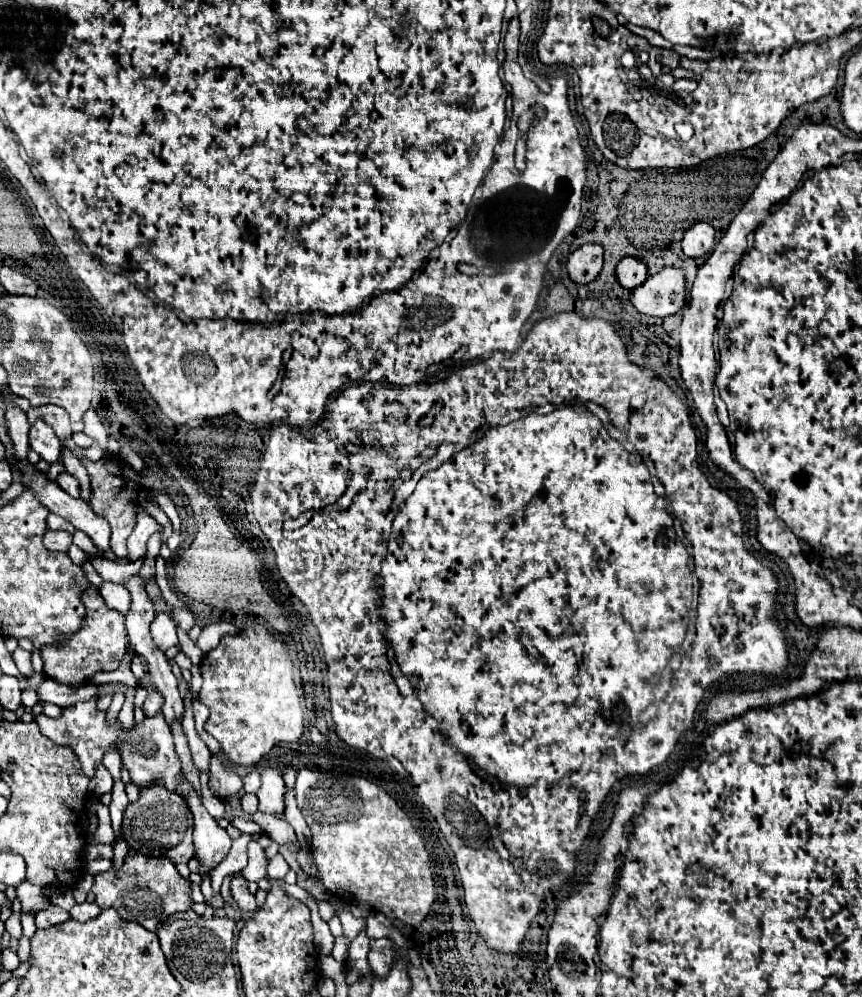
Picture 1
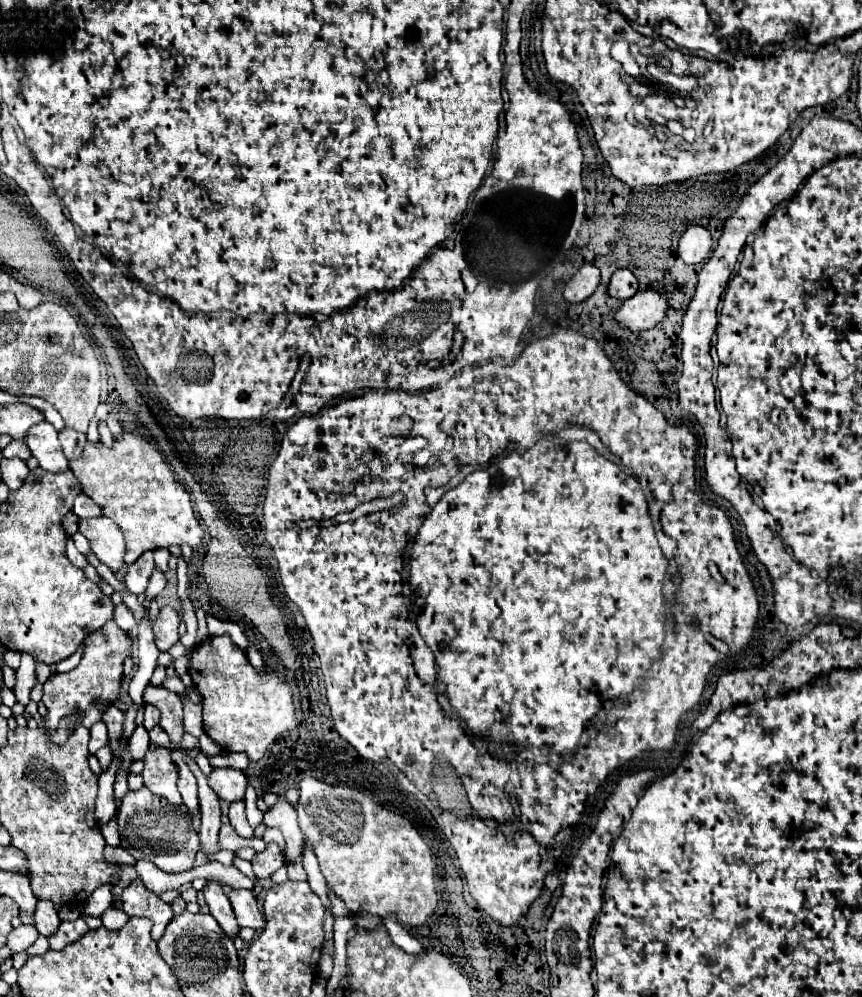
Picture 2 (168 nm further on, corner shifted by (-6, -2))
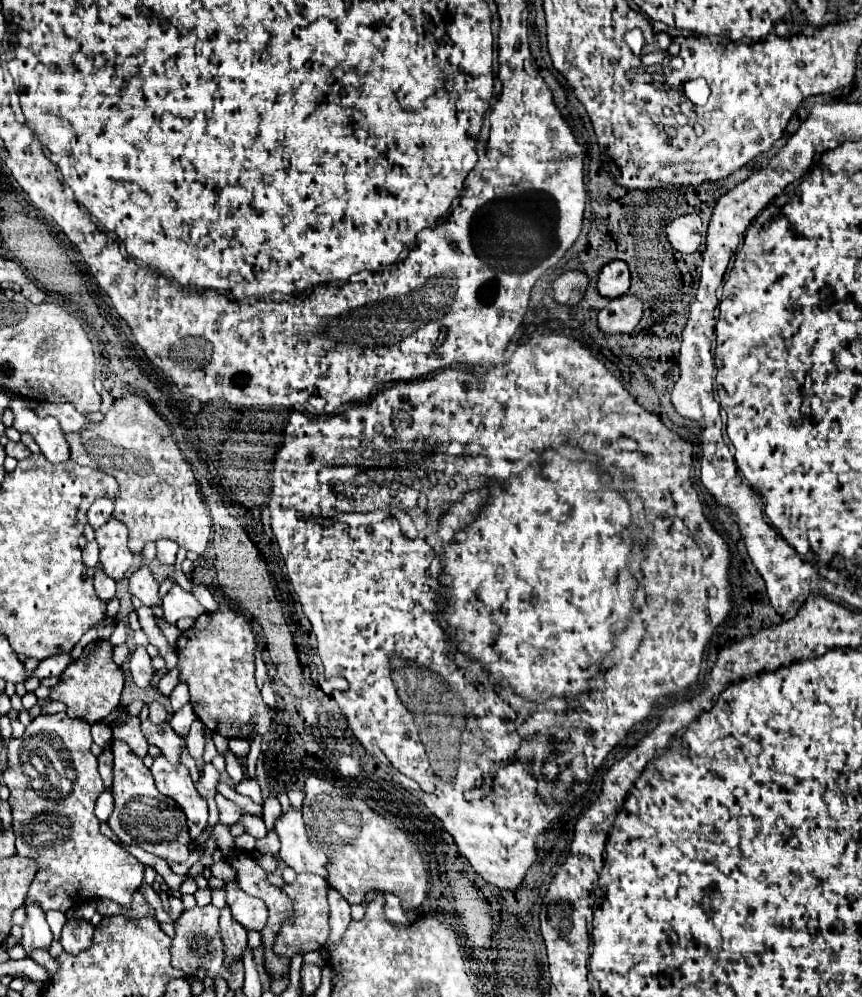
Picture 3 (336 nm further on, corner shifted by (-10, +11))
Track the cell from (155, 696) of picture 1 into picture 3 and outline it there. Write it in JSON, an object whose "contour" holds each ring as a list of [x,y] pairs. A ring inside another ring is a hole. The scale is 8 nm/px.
{"contour":[[[152,702],[150,706],[150,722],[154,722],[154,724],[160,724],[160,722],[166,722],[168,720],[168,712],[166,712],[166,708],[162,706],[162,704],[158,704],[158,702]]]}

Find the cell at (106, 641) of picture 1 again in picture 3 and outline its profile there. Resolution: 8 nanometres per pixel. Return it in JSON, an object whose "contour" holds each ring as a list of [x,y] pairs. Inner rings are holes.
{"contour":[[[96,640],[90,642],[82,656],[68,664],[68,668],[62,672],[60,682],[50,690],[50,700],[58,700],[66,704],[66,714],[70,718],[84,718],[86,722],[102,722],[106,716],[110,716],[116,706],[120,704],[120,692],[124,686],[124,674],[120,666],[112,660],[114,646],[108,640]]]}

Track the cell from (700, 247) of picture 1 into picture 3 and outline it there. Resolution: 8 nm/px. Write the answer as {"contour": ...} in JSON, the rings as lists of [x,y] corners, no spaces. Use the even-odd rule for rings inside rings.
{"contour":[[[686,214],[686,216],[674,218],[666,226],[666,236],[668,236],[674,250],[684,252],[684,254],[696,252],[704,240],[704,228],[702,228],[700,216]]]}

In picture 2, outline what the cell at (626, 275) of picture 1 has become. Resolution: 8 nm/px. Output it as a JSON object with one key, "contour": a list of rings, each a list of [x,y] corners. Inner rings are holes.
{"contour":[[[618,269],[608,283],[608,295],[612,295],[614,299],[628,299],[632,295],[636,295],[638,291],[638,281],[634,277],[632,271],[628,269]]]}

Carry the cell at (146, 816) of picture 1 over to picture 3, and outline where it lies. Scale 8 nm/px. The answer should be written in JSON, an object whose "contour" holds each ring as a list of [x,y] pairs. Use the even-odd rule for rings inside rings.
{"contour":[[[112,742],[114,752],[114,812],[108,818],[108,826],[112,832],[126,844],[140,846],[146,852],[152,852],[164,860],[170,862],[186,862],[190,856],[190,834],[188,824],[184,818],[184,812],[172,798],[164,798],[156,790],[156,784],[152,782],[152,772],[142,764],[138,756],[132,754],[132,750],[122,742]]]}

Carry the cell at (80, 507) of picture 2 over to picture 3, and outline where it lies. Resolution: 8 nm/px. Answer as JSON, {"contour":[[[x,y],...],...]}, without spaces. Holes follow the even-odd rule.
{"contour":[[[96,498],[96,502],[92,502],[92,506],[88,508],[88,524],[92,528],[100,528],[102,524],[108,522],[108,518],[114,512],[114,500],[112,498]]]}

